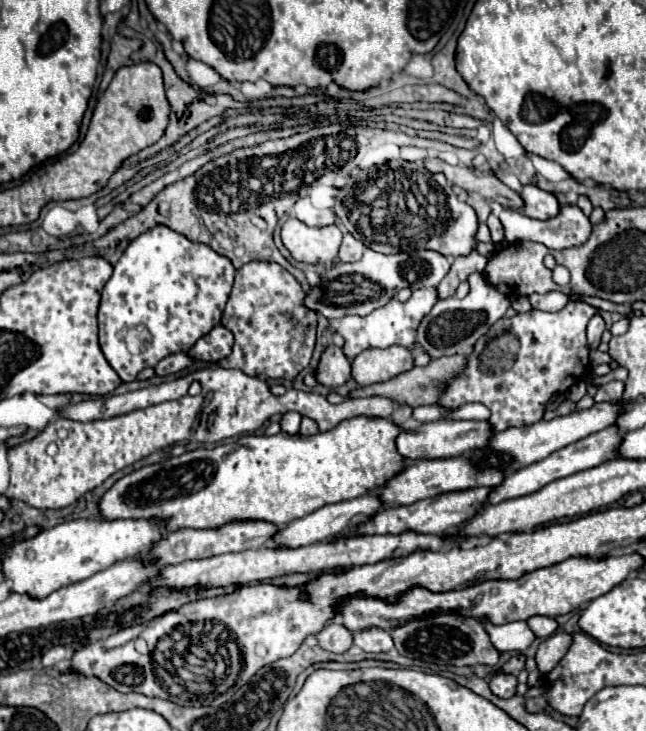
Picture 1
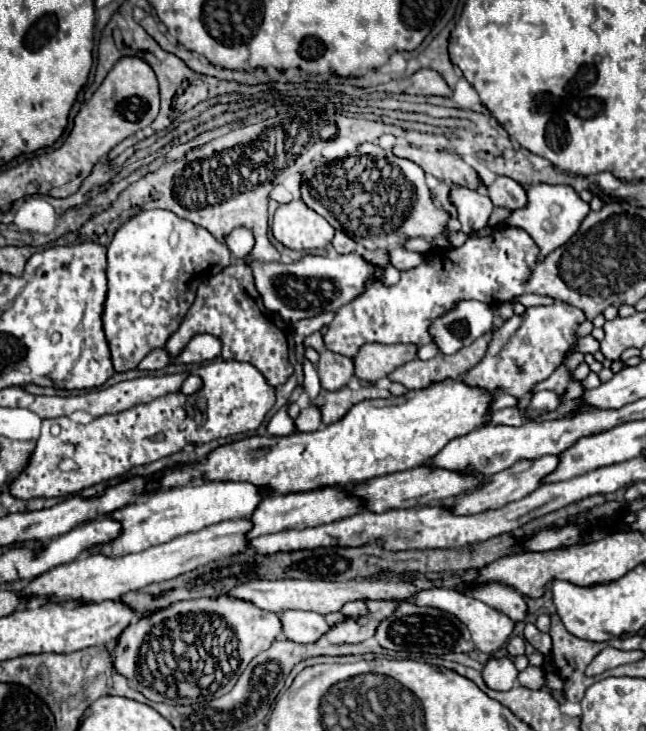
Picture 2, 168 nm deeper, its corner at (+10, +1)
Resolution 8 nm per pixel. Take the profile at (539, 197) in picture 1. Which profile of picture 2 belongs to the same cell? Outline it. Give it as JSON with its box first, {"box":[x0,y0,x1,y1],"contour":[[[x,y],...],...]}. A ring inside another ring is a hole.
{"box":[487,177,527,211],"contour":[[[499,177],[491,187],[487,187],[487,193],[495,207],[503,207],[509,211],[527,207],[527,193],[523,185],[509,177]]]}

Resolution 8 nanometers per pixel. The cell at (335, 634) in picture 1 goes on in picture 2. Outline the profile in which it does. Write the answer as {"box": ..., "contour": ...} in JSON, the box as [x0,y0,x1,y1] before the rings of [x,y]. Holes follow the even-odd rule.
{"box":[281,611,331,643],"contour":[[[285,611],[281,623],[285,637],[295,643],[315,643],[331,629],[325,617],[313,611]]]}

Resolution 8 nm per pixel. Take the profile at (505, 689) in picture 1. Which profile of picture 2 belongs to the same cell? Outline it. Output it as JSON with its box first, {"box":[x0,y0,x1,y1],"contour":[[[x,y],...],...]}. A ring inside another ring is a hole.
{"box":[483,657,517,691],"contour":[[[509,657],[491,659],[483,667],[483,681],[493,691],[509,691],[517,685],[517,669]]]}

